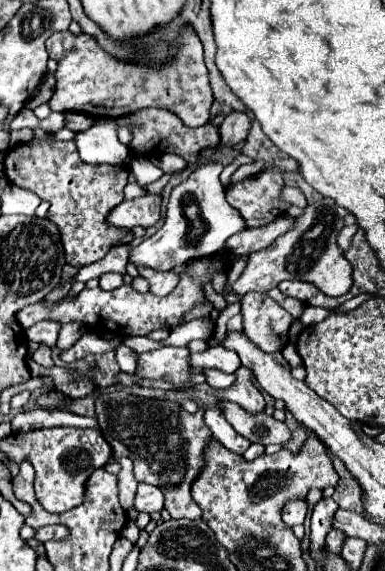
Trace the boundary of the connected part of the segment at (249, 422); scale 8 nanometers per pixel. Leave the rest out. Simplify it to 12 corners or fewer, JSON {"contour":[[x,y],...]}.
{"contour":[[219,403],[233,429],[251,443],[285,445],[287,425],[265,413],[249,415]]}

